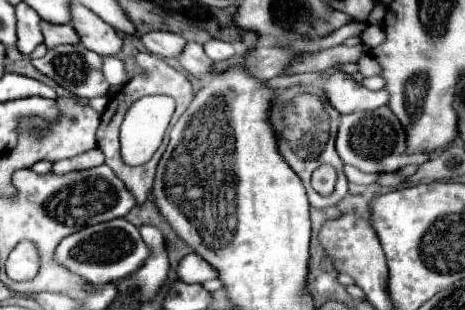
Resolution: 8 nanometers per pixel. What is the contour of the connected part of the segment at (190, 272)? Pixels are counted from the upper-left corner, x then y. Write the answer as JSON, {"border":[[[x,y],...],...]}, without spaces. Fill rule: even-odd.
{"border":[[[188,254],[182,258],[182,262],[178,264],[178,278],[182,282],[198,282],[198,284],[204,284],[206,280],[212,280],[212,278],[218,278],[218,272],[202,260],[202,256],[198,254]]]}

